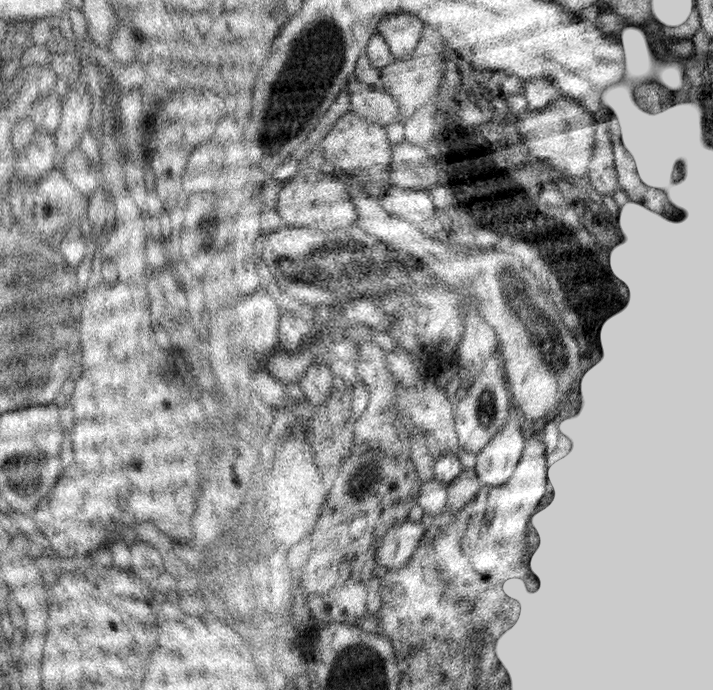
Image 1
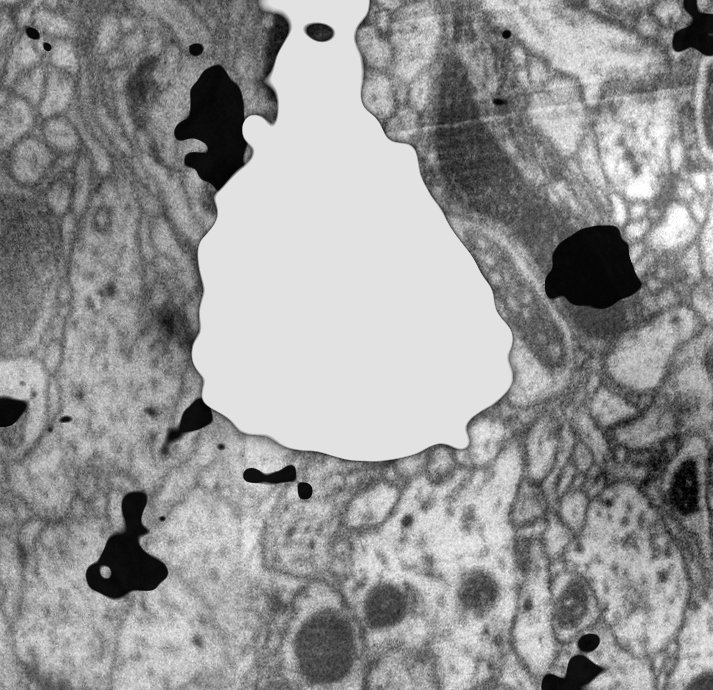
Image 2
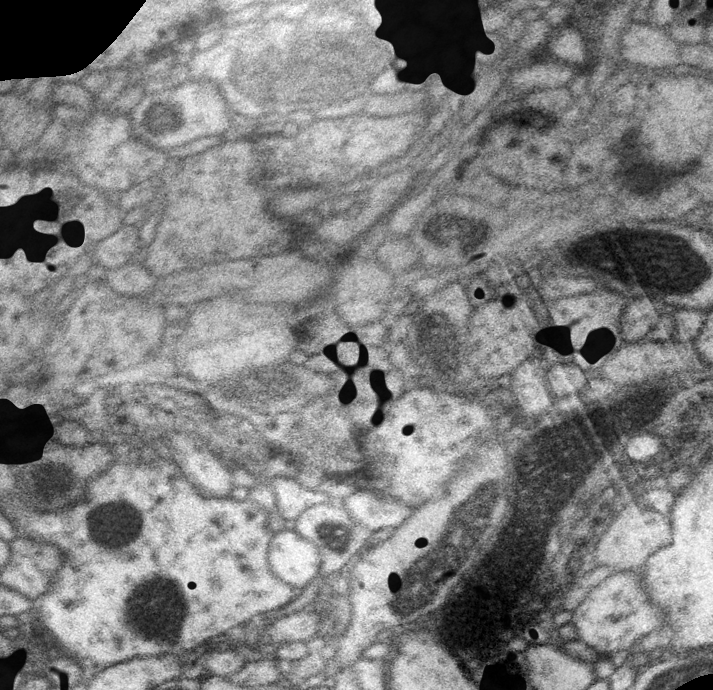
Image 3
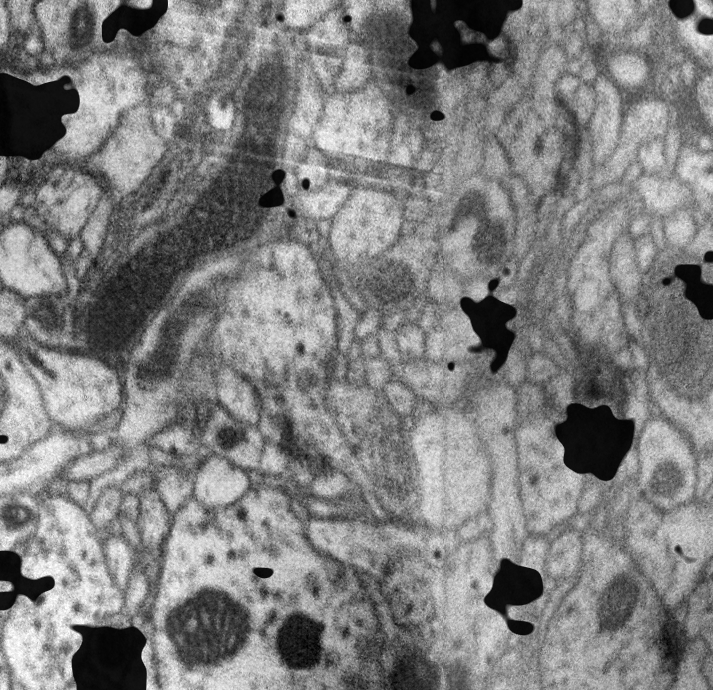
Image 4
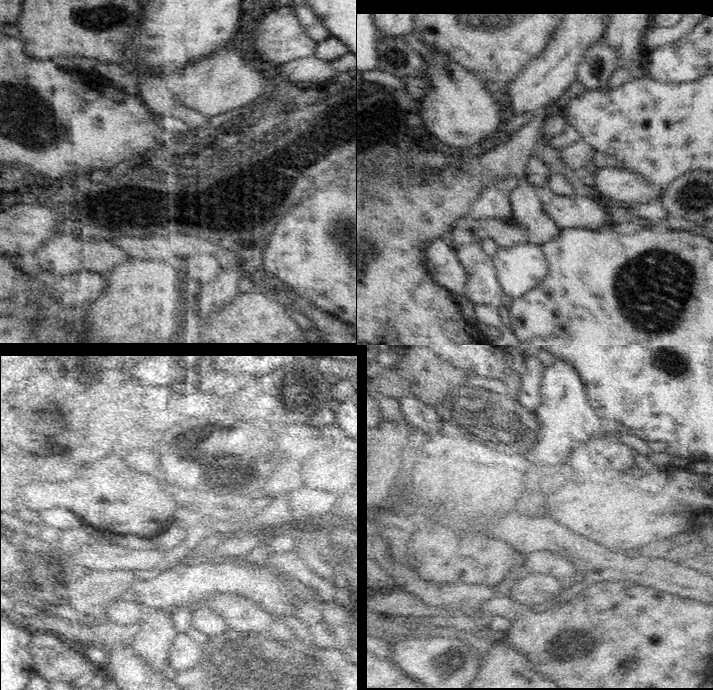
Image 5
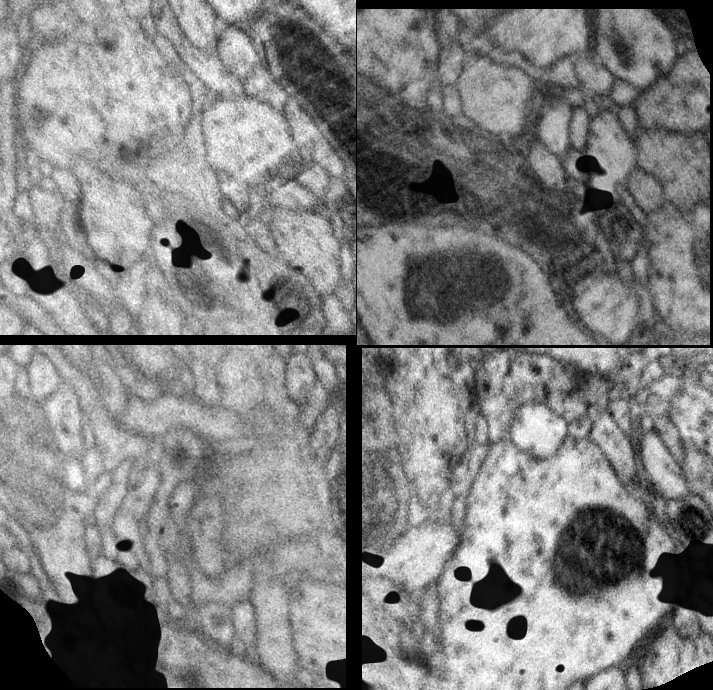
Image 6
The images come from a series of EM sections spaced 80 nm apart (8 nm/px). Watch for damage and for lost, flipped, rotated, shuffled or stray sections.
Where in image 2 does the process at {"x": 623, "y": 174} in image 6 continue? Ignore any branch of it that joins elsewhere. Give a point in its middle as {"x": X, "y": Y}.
{"x": 677, "y": 231}

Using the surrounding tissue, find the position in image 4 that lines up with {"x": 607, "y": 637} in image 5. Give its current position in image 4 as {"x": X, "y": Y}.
{"x": 603, "y": 639}

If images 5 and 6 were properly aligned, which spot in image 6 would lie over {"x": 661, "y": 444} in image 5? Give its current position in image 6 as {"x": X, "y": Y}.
{"x": 445, "y": 642}

